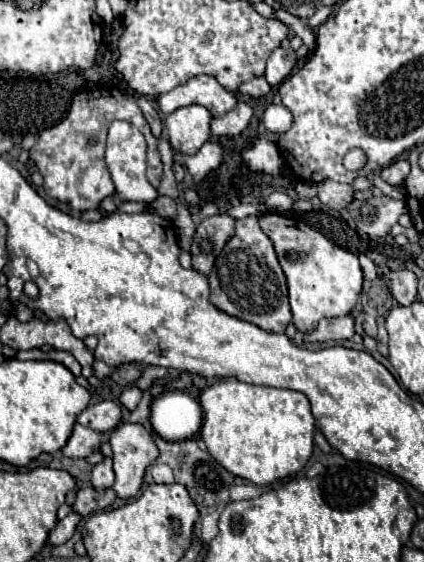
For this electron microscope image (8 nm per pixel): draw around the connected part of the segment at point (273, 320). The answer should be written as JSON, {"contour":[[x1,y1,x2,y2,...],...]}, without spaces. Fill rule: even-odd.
{"contour":[[255,216,235,222,235,236,225,244,209,274,211,304,239,320,251,322,265,332,285,332,291,322,287,286,271,240,263,234]]}

